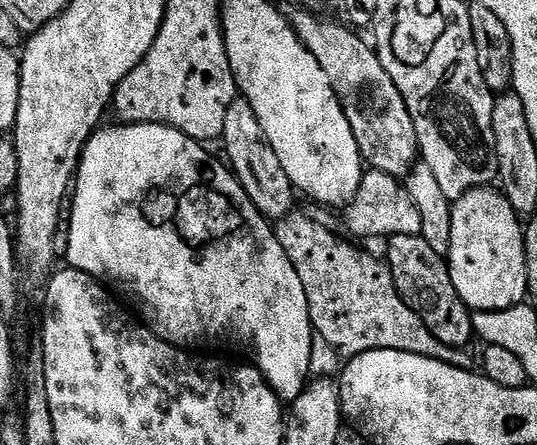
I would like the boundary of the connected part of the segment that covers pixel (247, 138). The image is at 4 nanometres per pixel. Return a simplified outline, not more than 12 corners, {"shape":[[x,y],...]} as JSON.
{"shape":[[247,105],[224,121],[230,169],[268,220],[287,218],[294,187]]}

